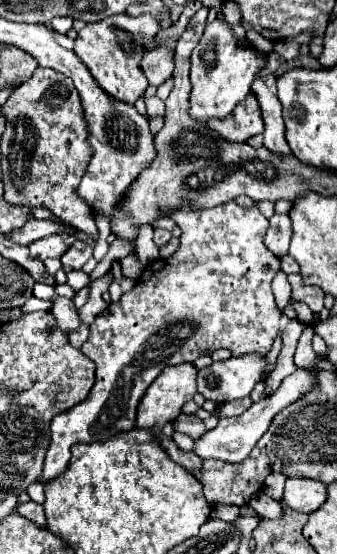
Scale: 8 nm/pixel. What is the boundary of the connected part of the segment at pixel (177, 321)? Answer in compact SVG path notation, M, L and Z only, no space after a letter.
M236 201L212 209L194 209L190 205L162 211L180 227L180 249L170 259L154 261L146 267L130 293L124 293L118 303L96 317L90 325L88 341L82 345L86 357L96 363L96 383L90 395L76 407L56 415L50 423L52 441L46 453L42 481L54 479L66 469L70 461L70 447L74 443L106 441L118 431L136 427L136 411L152 381L168 365L196 361L202 355L212 355L216 349L230 349L234 357L246 353L268 353L280 327L280 309L276 307L270 283L280 269L278 257L264 245L268 219L260 209L244 209Z

